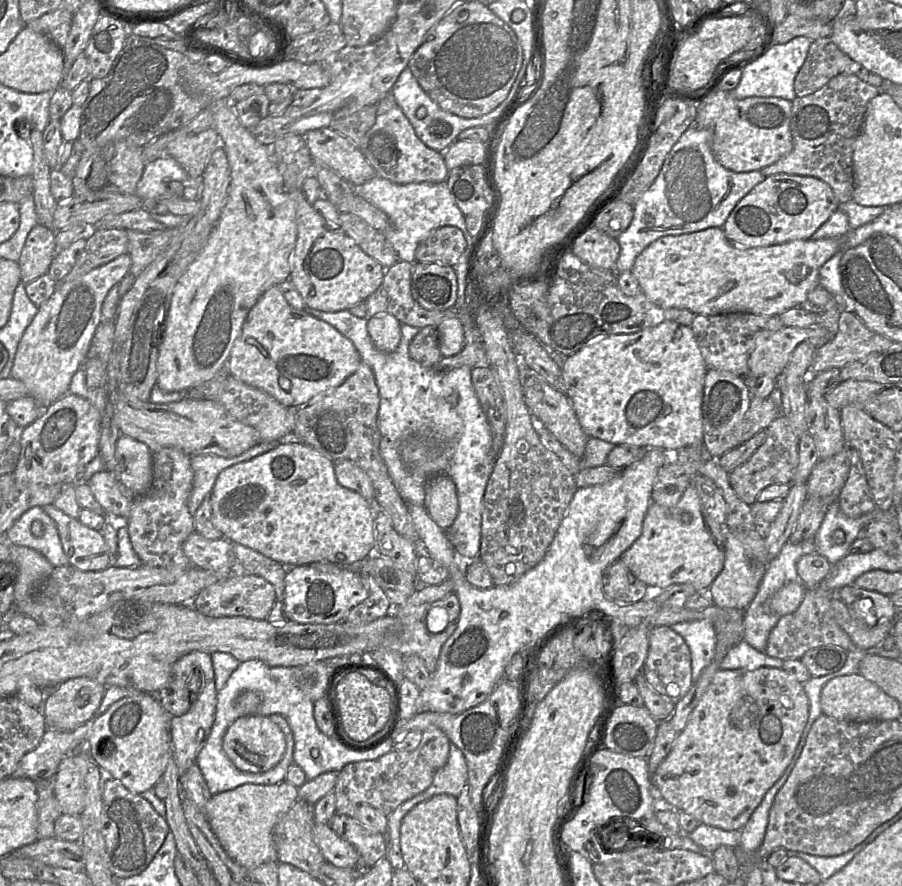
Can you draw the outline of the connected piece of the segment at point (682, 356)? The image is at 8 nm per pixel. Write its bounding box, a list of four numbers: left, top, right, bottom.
[562,320,707,455]

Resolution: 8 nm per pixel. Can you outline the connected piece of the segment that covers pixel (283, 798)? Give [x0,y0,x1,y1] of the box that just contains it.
[205,781,298,870]

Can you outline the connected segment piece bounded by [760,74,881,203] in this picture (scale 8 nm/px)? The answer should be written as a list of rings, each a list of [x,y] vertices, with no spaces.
[[[839,74],[813,94],[795,97],[791,101],[790,119],[793,149],[760,172],[765,177],[780,173],[814,177],[831,187],[839,203],[851,201],[854,190],[854,143],[862,131],[869,101],[880,93],[880,88],[855,75]]]

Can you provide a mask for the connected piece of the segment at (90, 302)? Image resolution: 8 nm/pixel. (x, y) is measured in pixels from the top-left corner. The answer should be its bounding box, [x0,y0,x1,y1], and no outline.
[11,253,131,407]

